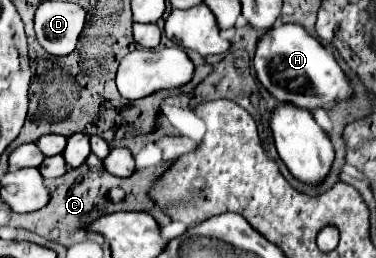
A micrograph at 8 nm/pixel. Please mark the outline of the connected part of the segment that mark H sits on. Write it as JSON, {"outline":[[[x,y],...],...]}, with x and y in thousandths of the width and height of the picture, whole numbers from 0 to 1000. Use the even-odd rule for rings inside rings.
{"outline":[[[785,89],[737,97],[684,159],[673,260],[684,306],[737,391],[774,391],[801,422],[875,422],[891,391],[934,368],[928,314],[918,306],[880,198],[870,198],[854,159],[827,143],[801,97]]]}

